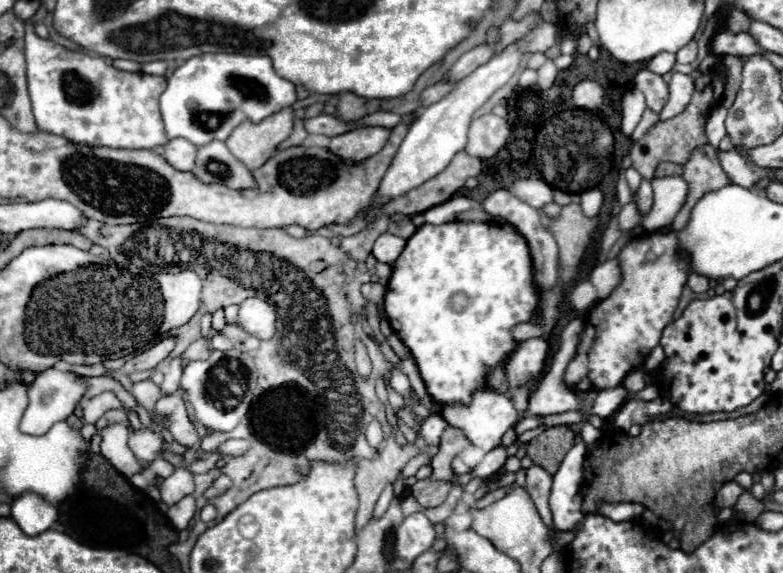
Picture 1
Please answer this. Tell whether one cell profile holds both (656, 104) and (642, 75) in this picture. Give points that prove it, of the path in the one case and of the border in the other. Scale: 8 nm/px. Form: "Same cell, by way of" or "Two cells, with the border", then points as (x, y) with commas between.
Same cell, by way of (648, 89)

